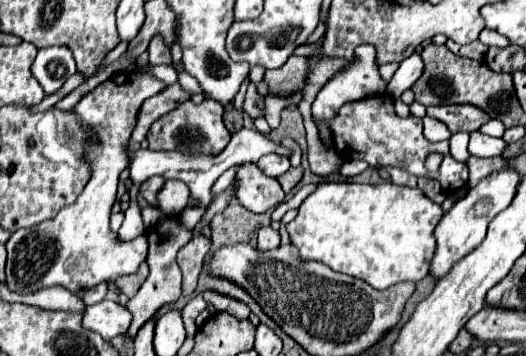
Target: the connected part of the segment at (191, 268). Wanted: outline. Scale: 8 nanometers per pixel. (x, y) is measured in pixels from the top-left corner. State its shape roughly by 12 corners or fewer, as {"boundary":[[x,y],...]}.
{"boundary":[[193,236],[177,254],[182,295],[197,288],[211,240]]}

